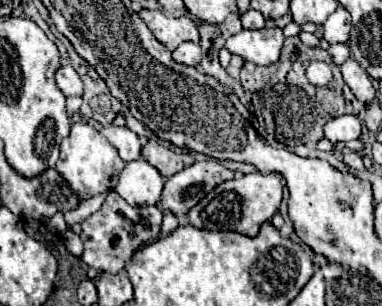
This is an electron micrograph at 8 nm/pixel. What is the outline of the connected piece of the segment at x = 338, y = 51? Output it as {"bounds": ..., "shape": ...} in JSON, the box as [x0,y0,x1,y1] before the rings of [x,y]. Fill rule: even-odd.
{"bounds":[328,43,350,65],"shape":[[[346,43],[330,45],[328,53],[332,55],[332,59],[334,59],[334,63],[336,63],[336,65],[342,65],[342,61],[346,61],[346,59],[350,57],[350,49],[348,49],[348,45],[346,45]]]}

